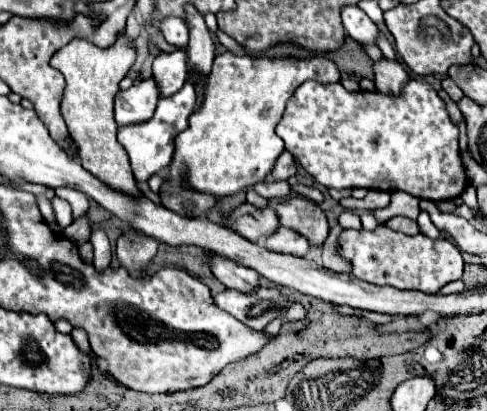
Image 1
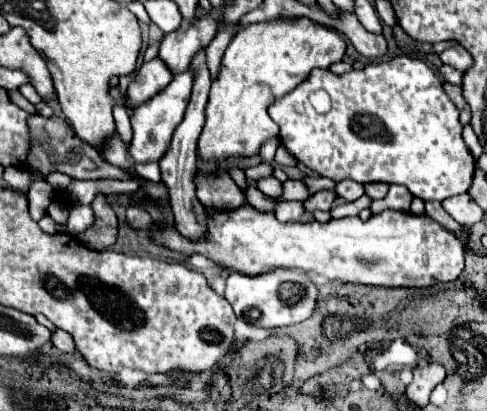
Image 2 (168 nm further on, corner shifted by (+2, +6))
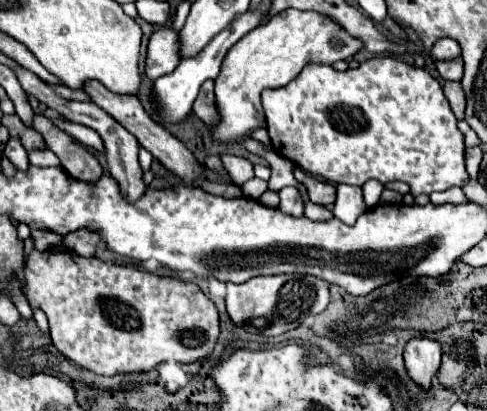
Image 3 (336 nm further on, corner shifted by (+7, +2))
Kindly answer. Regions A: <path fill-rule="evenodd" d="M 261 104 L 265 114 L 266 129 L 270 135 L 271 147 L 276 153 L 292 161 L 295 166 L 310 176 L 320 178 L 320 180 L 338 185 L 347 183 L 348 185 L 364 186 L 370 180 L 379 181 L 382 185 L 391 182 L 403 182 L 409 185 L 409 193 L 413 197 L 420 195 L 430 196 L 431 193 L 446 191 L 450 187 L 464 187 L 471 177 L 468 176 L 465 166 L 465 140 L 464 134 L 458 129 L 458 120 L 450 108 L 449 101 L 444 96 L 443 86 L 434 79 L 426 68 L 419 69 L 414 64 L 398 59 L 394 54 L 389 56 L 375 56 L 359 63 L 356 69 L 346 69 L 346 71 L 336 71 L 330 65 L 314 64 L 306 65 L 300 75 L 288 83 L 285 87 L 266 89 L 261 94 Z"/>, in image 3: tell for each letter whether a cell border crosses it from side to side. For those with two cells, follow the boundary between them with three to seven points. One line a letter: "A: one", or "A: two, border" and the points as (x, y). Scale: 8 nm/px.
A: one

